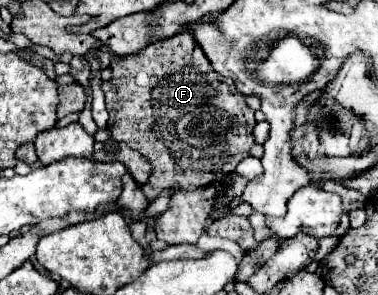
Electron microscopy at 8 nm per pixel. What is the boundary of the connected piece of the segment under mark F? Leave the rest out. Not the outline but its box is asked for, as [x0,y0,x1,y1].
[103,31,255,201]

